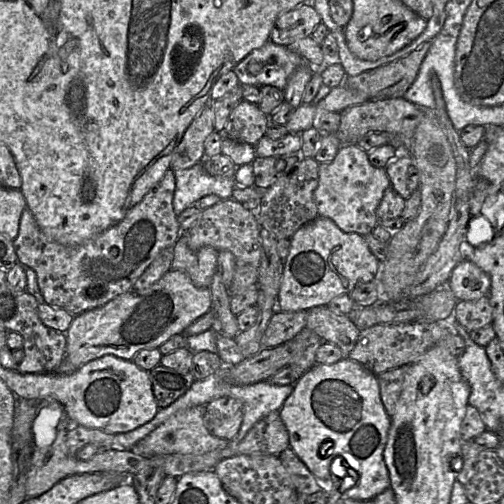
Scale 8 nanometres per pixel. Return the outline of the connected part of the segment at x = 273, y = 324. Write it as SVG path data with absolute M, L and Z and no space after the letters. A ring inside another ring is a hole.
M276 311L263 336L263 347L274 348L294 338L306 327L307 311Z

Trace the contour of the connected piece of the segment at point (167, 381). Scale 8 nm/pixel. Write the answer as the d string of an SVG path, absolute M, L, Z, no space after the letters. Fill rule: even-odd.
M161 364L149 371L152 390L159 408L165 408L184 395L196 381L190 372L180 372Z

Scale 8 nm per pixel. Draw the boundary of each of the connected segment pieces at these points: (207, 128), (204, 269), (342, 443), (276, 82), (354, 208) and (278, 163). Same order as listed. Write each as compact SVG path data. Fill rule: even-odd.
M211 101L194 118L184 133L171 161L172 170L187 169L205 159L205 142L215 131L215 113Z
M183 235L173 246L173 251L172 269L185 272L199 288L210 288L217 272L219 251L209 246L193 251Z
M343 358L334 364L316 364L306 373L304 373L300 379L295 383L294 390L291 395L286 399L282 408L280 409L280 416L283 420L287 431L289 433L290 447L297 454L297 456L304 462L310 472L317 478L322 484L323 489L333 488L333 475L330 474L330 465L333 459L337 456L342 457L348 467L353 469L358 474L358 480L355 486L346 490L342 494L342 499L353 499L361 501L369 501L374 499L377 495L390 488L389 472L384 462L383 453L388 439L388 431L391 426L391 417L389 417L380 395L380 385L378 377L373 372L365 368L362 364L351 360L349 358Z
M268 40L261 48L250 52L233 69L241 85L262 87L271 85L283 90L291 74L301 65L308 64L302 56L287 46ZM250 63L261 63L262 70L256 75L248 71Z
M358 144L342 145L332 161L319 163L319 183L314 193L318 215L330 218L344 232L365 236L377 226L376 211L390 186L386 168L373 166L367 151Z
M300 153L270 157L256 157L251 163L254 173L254 186L261 191L268 189L279 179L289 175L302 159Z

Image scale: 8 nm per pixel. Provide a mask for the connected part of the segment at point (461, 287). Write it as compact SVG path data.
M465 259L452 271L448 286L458 301L478 300L489 294L491 278L476 264Z

